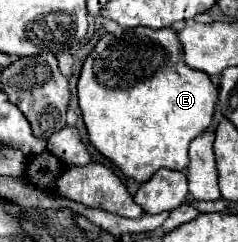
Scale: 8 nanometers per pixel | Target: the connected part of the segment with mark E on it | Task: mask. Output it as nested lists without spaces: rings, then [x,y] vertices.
[[[139,26],[135,30],[125,30],[121,36],[105,34],[85,58],[77,82],[77,94],[93,148],[117,166],[125,178],[139,184],[147,182],[147,178],[151,178],[159,168],[187,168],[189,142],[211,124],[217,104],[217,86],[211,78],[207,78],[207,74],[199,74],[199,70],[187,70],[187,66],[179,62],[179,38],[171,28],[153,30]]]

